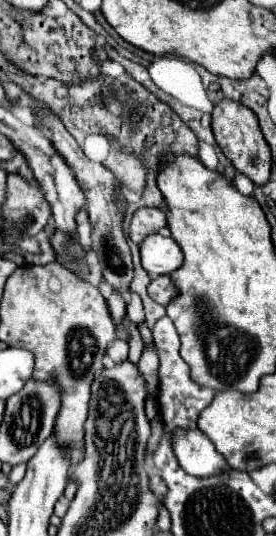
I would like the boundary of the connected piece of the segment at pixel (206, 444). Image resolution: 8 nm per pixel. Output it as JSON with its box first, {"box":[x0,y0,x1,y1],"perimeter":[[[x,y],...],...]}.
{"box":[173,430,231,478],"perimeter":[[[201,430],[177,432],[173,438],[173,450],[183,470],[197,478],[207,478],[231,470],[225,458],[213,448],[211,440],[203,436]]]}

